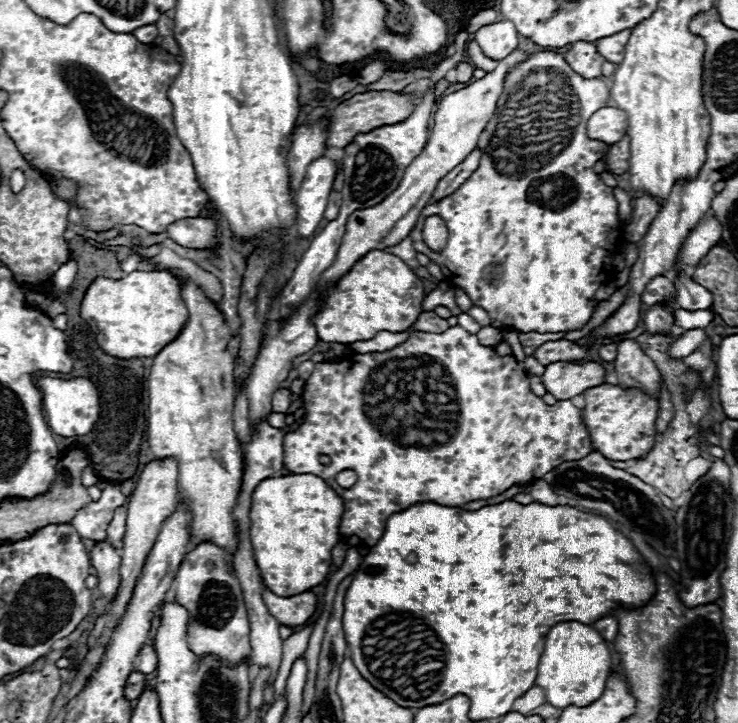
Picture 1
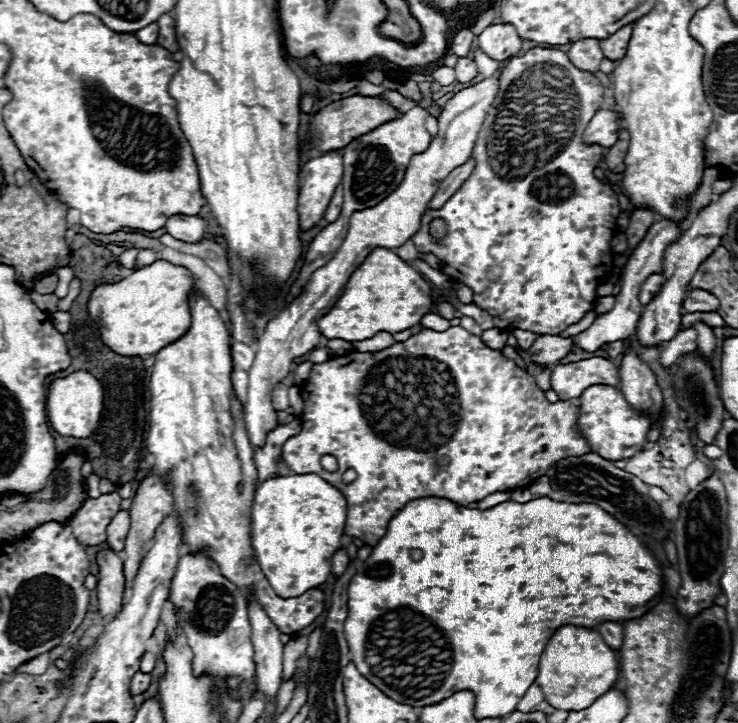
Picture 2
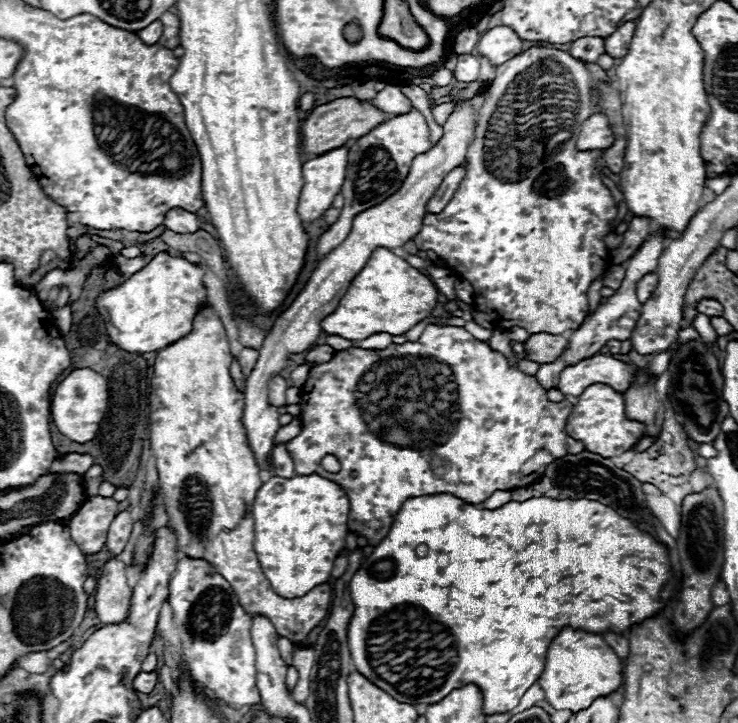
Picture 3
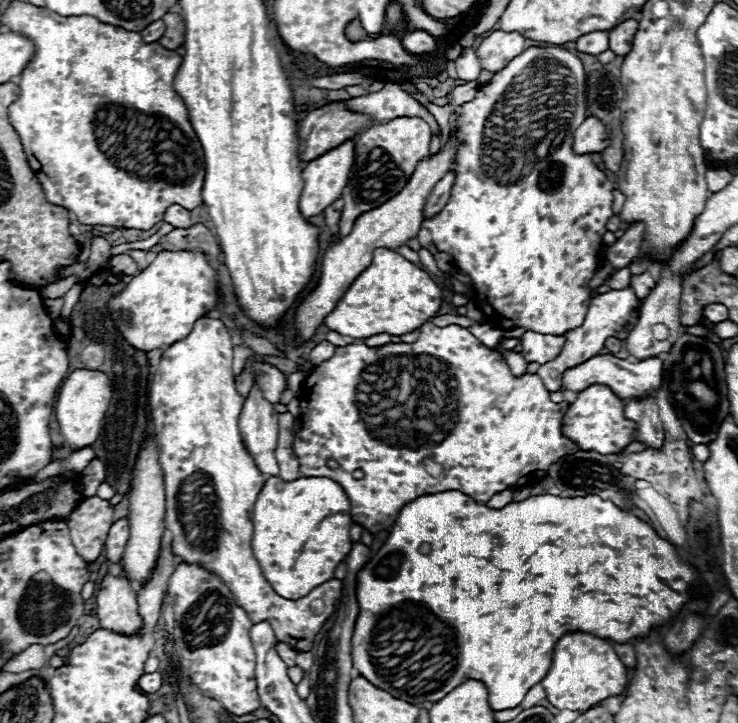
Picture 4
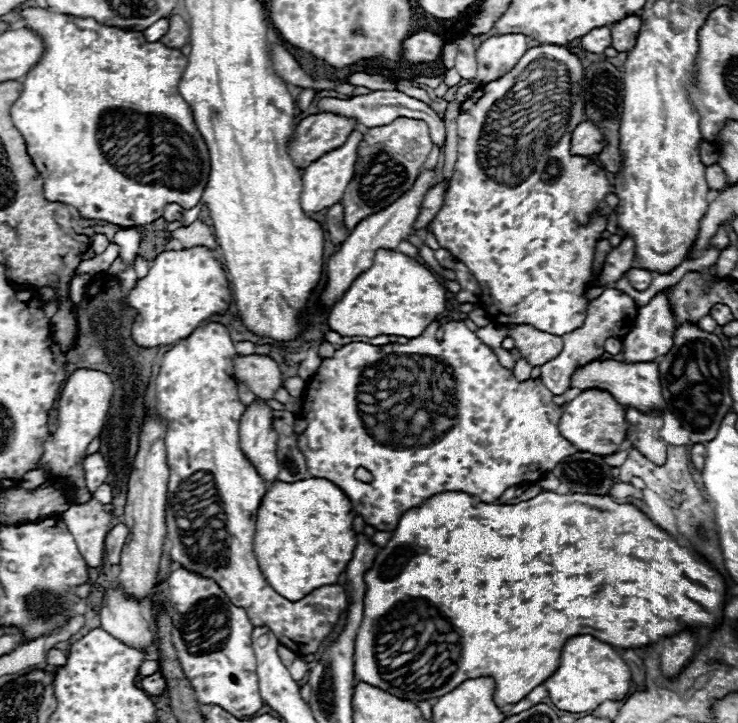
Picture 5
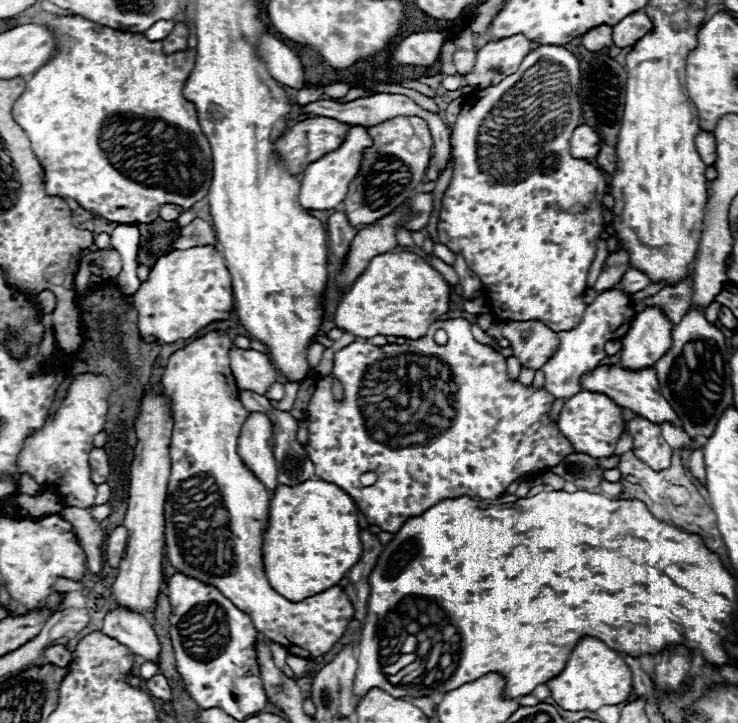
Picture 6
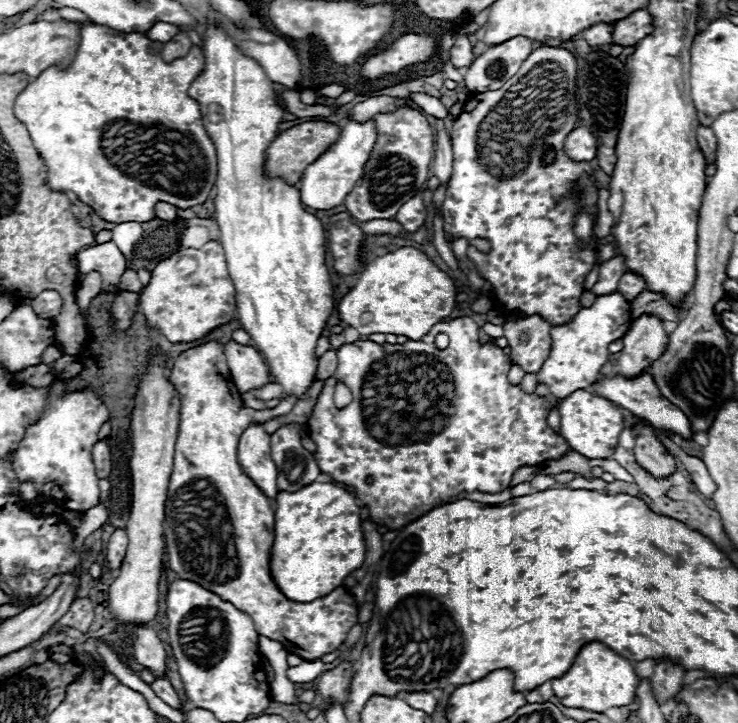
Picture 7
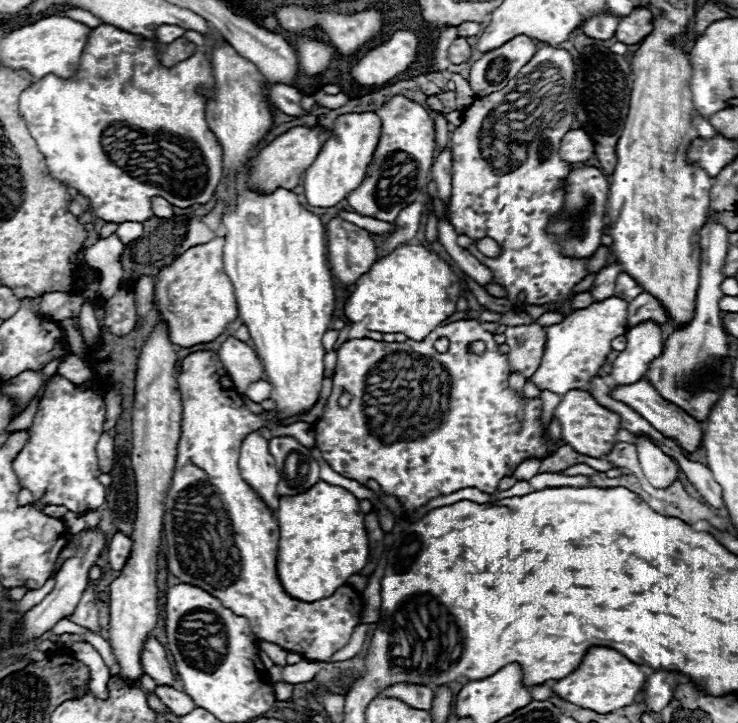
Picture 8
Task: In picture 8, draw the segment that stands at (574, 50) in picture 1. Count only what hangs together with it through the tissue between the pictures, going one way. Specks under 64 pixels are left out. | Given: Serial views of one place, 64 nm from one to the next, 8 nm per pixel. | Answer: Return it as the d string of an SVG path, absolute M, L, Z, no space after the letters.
M596 14L590 20L586 20L582 24L582 32L588 34L590 38L598 38L598 40L608 40L614 36L616 26L618 26L618 16L610 16L610 14Z

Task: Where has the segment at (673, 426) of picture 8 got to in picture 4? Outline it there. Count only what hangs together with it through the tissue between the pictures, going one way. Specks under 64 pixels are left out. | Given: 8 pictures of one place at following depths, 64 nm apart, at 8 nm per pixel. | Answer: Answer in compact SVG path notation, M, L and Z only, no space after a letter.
M606 354L606 356L594 356L592 360L586 360L566 370L562 378L562 388L582 392L592 384L602 384L610 388L622 400L634 400L634 398L644 398L648 394L656 394L656 390L660 388L660 382L662 382L662 360L660 358L648 358L648 360L630 364L628 360L620 360L612 354Z

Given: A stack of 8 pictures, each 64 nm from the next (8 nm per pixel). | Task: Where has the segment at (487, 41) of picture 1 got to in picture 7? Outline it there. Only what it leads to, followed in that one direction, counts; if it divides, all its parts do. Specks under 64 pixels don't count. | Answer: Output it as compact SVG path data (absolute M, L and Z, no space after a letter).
M514 36L504 44L486 48L468 68L464 80L472 92L498 90L508 78L512 78L522 62L532 54L532 40L526 36Z

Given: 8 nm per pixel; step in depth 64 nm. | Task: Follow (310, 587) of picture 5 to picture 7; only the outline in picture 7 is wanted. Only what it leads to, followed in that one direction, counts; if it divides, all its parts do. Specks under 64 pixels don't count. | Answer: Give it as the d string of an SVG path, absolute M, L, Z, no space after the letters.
M312 482L300 492L278 492L274 504L276 536L270 570L282 594L294 602L312 602L338 588L366 558L360 506L346 488Z

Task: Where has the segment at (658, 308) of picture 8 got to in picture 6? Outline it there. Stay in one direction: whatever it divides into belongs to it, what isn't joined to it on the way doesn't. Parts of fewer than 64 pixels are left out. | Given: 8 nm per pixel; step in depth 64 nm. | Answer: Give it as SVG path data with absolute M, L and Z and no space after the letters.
M692 274L688 276L688 280L684 280L684 284L678 284L676 288L662 288L658 294L642 302L634 302L634 312L640 314L648 306L658 306L672 324L678 324L684 316L682 304L688 304L690 308L690 298L692 298Z

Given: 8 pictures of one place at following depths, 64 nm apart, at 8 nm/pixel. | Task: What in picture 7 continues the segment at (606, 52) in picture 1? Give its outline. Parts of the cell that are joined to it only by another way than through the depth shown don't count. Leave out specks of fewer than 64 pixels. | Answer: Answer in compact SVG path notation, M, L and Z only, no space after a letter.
M642 8L642 10L632 12L630 16L618 20L612 38L614 38L614 44L634 46L634 44L638 44L644 36L648 36L652 30L654 30L654 26L652 26L652 16L650 16L650 12L648 12L646 8Z

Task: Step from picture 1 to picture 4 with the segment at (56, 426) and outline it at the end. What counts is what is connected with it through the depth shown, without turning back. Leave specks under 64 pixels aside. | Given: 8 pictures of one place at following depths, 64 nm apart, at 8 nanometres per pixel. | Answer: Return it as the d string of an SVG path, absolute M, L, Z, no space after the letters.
M74 370L64 384L60 386L58 400L56 400L56 420L60 424L60 434L64 438L64 444L52 450L52 460L62 460L68 458L70 454L78 452L80 448L96 442L100 430L102 430L102 420L108 410L108 400L112 398L112 384L110 378L104 372L98 370Z

